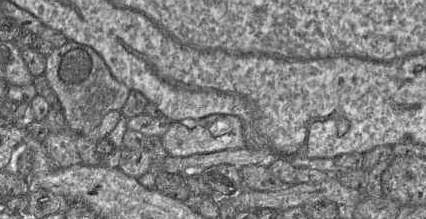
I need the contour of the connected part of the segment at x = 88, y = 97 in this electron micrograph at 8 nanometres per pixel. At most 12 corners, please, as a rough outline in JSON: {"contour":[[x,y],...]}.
{"contour":[[52,49],[44,75],[80,135],[120,111],[130,89],[98,53]]}

